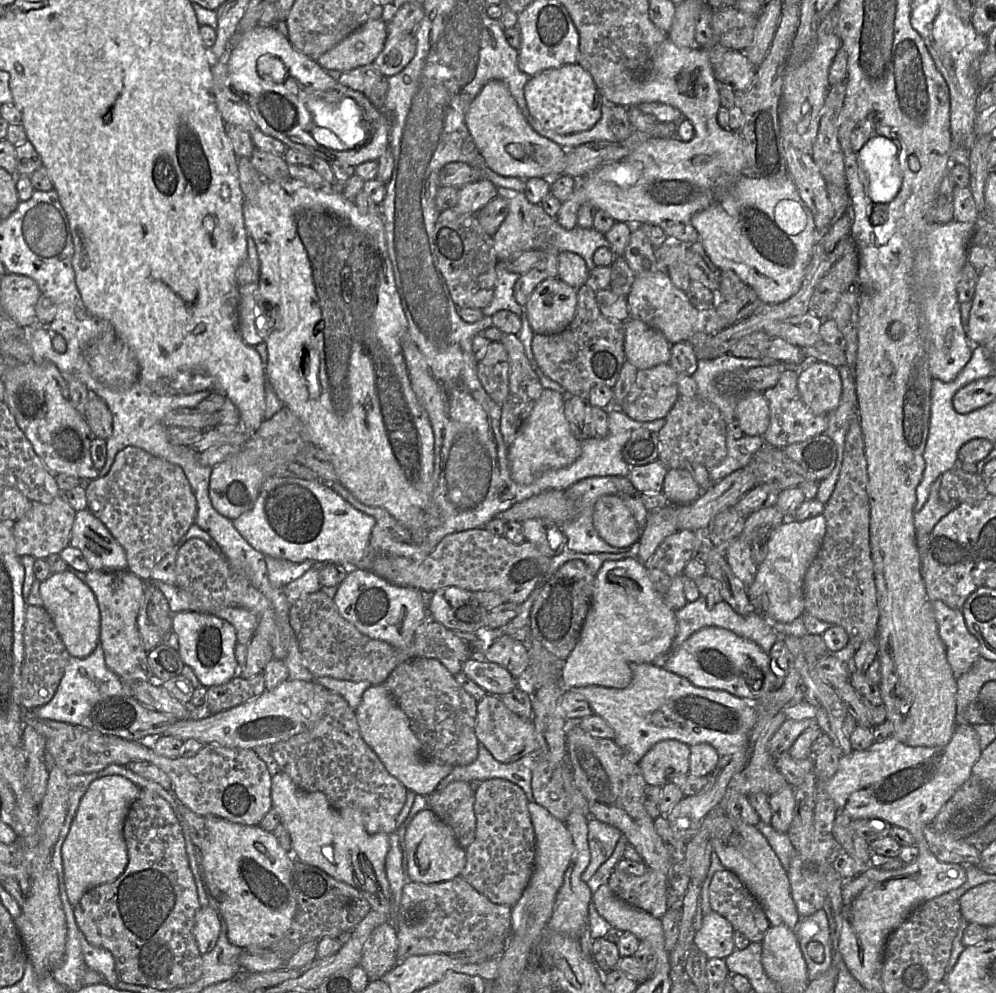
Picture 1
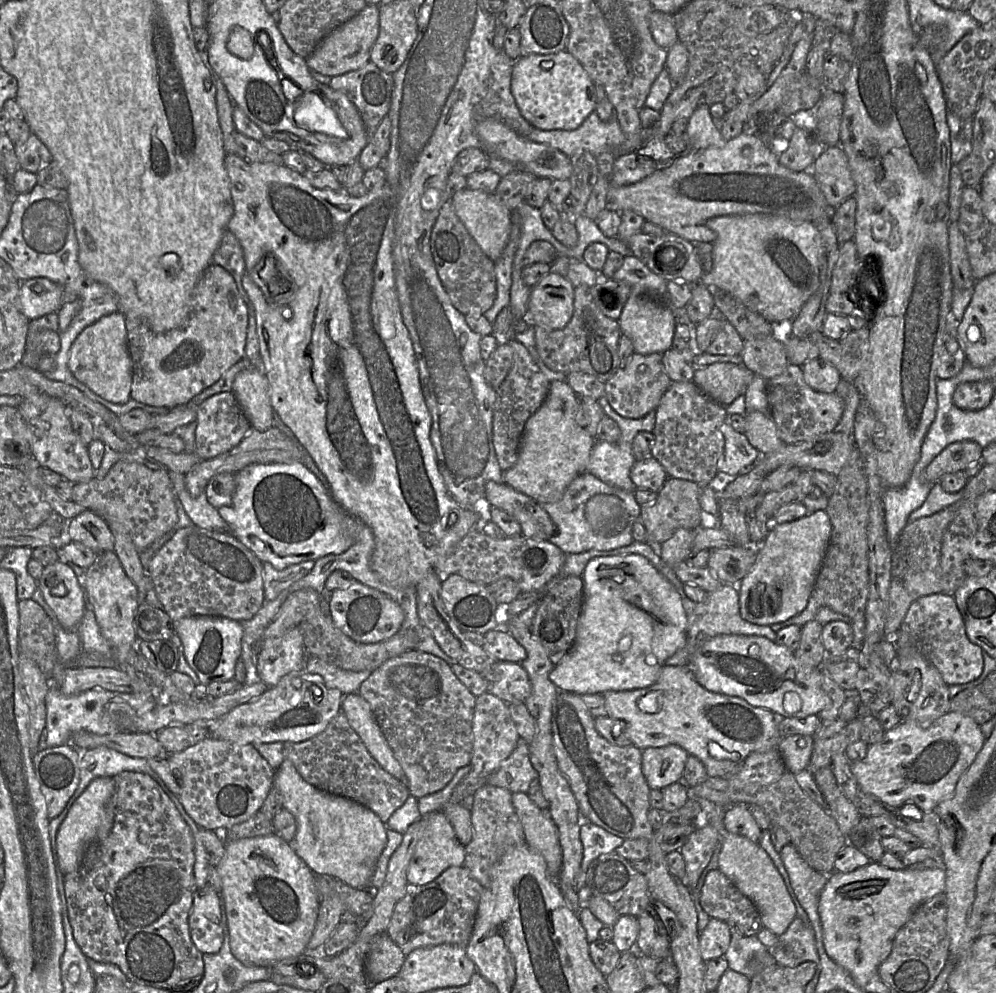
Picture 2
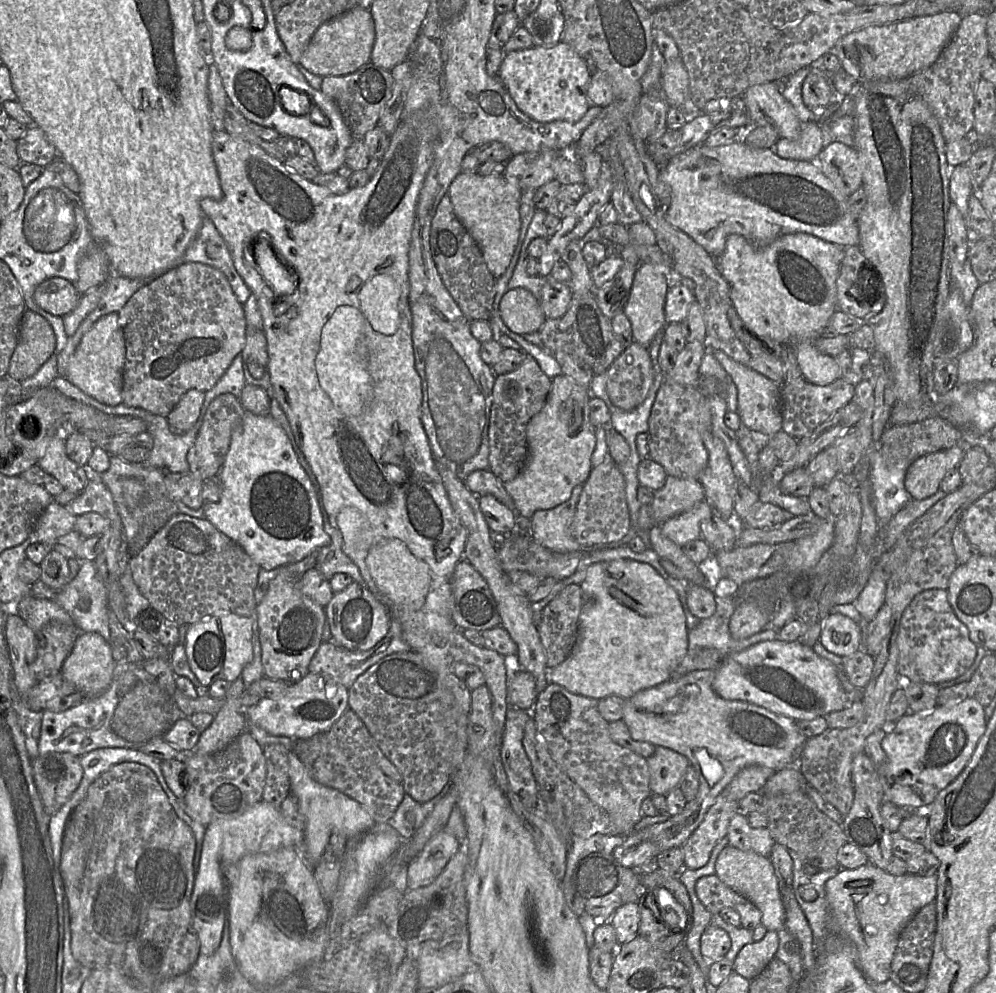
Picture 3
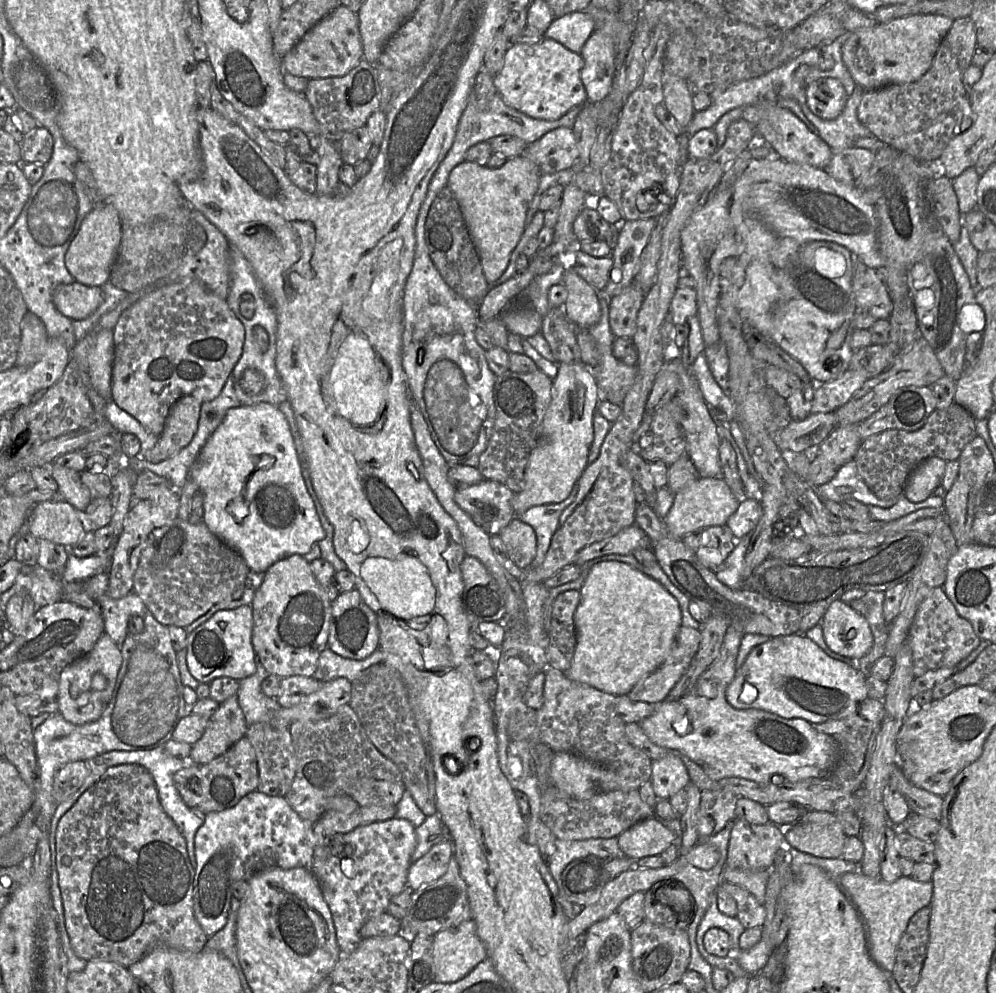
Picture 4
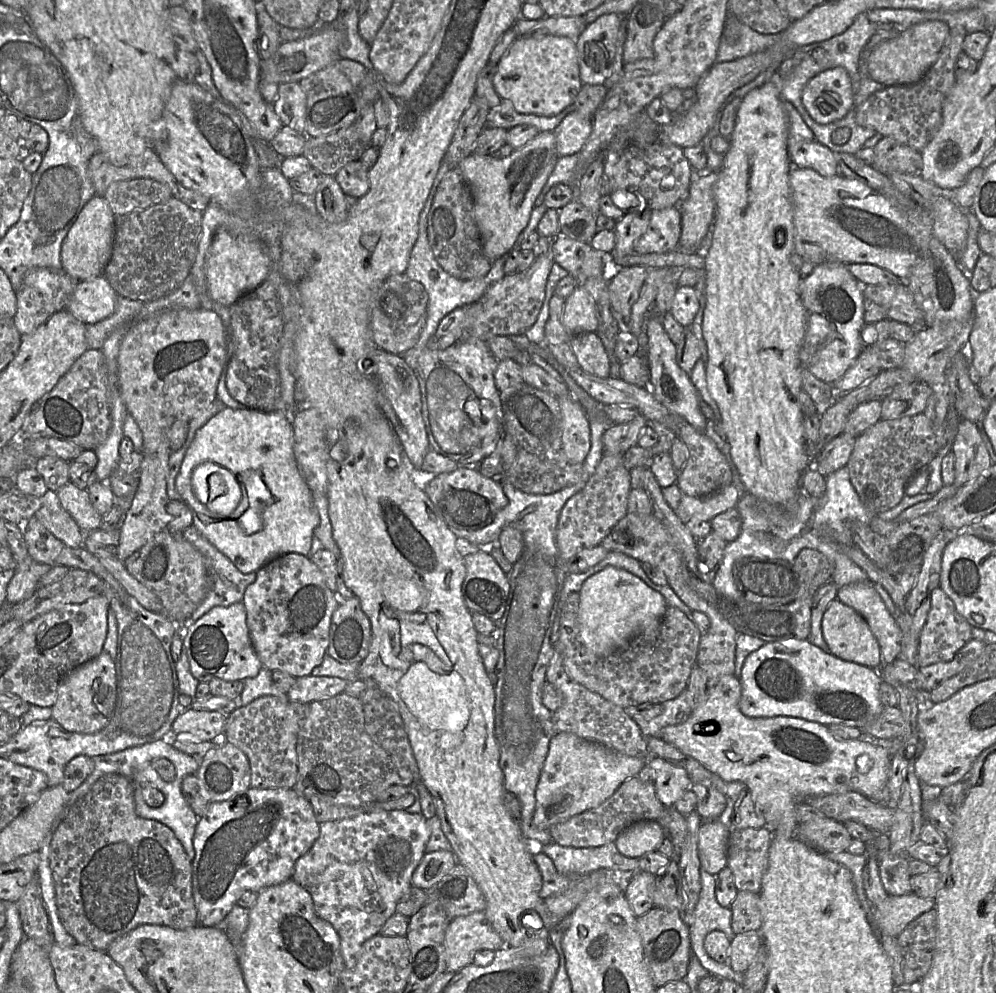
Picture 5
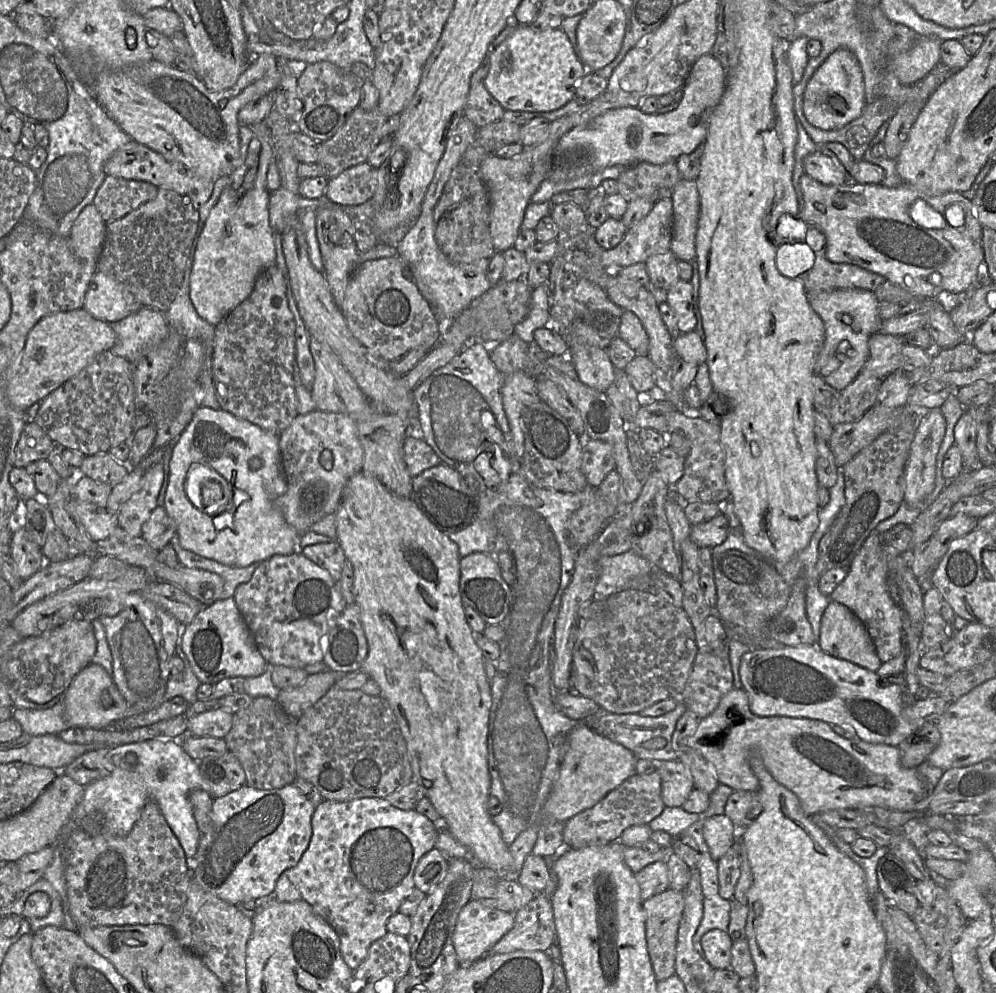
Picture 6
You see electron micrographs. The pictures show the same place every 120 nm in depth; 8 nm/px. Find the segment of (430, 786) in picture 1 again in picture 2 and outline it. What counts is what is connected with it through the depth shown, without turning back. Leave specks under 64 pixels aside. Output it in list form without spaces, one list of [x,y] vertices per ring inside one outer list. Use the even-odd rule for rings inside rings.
[[[358,692],[345,695],[342,700],[342,712],[346,715],[351,727],[360,736],[371,756],[388,773],[403,781],[405,773],[395,758],[367,700]]]

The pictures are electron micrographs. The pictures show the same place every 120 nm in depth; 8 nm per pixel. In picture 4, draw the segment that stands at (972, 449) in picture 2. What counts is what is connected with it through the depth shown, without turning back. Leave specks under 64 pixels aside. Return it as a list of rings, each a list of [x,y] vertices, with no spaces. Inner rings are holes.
[[[929,457],[919,463],[910,473],[903,494],[914,503],[922,502],[934,494],[942,483],[946,468],[945,460]]]

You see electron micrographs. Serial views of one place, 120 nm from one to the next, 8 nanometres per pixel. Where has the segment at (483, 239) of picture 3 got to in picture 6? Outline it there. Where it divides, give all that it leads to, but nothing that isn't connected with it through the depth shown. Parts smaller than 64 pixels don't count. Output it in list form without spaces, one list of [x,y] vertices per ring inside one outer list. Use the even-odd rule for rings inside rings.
[[[564,115],[550,122],[547,136],[543,140],[524,146],[516,156],[504,159],[495,153],[489,153],[482,161],[480,170],[489,191],[490,234],[496,252],[513,248],[530,199],[546,179],[552,152],[559,139],[572,127],[569,116]]]

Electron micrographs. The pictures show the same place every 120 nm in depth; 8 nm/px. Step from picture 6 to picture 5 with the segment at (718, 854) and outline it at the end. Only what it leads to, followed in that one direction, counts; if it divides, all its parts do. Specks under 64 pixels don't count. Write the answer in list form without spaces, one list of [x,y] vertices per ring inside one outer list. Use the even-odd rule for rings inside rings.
[[[718,819],[704,820],[699,828],[698,858],[700,867],[717,876],[727,865],[731,830]]]

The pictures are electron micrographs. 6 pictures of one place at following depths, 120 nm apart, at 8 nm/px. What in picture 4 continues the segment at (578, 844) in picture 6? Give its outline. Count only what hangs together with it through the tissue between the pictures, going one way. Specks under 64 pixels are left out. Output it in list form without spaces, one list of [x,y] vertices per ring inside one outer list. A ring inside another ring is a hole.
[[[545,743],[534,747],[538,786],[541,795],[540,818],[559,840],[586,840],[618,837],[633,825],[654,816],[654,807],[646,804],[639,790],[614,790],[597,794],[587,800],[577,800],[561,791],[550,777],[555,752]]]

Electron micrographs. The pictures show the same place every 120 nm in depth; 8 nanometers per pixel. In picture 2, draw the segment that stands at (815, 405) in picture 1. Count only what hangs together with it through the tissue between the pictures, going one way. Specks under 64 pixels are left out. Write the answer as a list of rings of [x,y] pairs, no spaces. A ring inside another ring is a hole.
[[[813,358],[802,366],[803,377],[808,386],[821,393],[833,393],[840,382],[837,368],[822,358]]]

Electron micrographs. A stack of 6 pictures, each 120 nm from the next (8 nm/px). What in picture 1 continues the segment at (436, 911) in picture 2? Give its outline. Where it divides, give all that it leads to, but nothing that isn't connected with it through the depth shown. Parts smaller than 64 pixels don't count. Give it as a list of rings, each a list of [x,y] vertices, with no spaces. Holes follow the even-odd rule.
[[[461,876],[434,884],[407,882],[397,915],[389,921],[398,939],[397,960],[435,953],[455,954],[480,948],[493,938],[501,938],[506,947],[511,933],[511,909],[493,903]]]

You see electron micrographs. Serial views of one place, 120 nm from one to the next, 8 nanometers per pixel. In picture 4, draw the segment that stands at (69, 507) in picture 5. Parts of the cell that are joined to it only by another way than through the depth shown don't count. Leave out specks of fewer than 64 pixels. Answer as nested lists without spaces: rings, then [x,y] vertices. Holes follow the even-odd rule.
[[[54,462],[48,467],[58,484],[57,491],[63,496],[63,500],[71,504],[78,513],[83,514],[91,502],[91,496],[81,482],[80,473]]]

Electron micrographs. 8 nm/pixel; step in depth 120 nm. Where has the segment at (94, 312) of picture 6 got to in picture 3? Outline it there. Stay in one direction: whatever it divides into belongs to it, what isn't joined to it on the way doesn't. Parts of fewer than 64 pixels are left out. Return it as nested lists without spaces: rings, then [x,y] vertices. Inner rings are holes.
[[[52,277],[36,287],[33,298],[43,310],[63,317],[76,308],[81,295],[72,282],[65,278]]]

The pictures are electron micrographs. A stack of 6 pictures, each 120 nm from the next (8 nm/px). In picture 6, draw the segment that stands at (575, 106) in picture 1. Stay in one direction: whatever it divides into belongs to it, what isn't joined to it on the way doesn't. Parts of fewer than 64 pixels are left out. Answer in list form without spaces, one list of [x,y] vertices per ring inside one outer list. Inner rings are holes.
[[[515,25],[510,36],[501,42],[497,47],[492,48],[488,54],[490,63],[489,71],[483,82],[488,92],[500,103],[505,110],[511,111],[529,111],[529,112],[549,112],[557,110],[574,99],[576,86],[582,77],[586,74],[587,69],[579,56],[574,52],[570,41],[565,32],[559,29],[550,29],[545,31],[538,31],[531,28],[529,25]]]

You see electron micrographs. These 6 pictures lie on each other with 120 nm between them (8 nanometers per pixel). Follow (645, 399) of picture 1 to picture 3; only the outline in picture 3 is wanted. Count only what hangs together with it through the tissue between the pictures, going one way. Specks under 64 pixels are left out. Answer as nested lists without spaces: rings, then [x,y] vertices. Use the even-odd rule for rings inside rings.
[[[633,341],[606,372],[610,402],[625,411],[635,409],[647,397],[655,374],[647,347]]]

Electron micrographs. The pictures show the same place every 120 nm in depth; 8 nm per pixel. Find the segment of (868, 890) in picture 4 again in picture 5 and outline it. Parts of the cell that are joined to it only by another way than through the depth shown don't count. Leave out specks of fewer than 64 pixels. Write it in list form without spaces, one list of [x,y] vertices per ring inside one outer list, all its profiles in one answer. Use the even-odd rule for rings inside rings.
[[[913,892],[888,897],[874,907],[880,930],[891,937],[898,937],[906,926],[919,915],[935,907],[935,899],[921,898]]]

